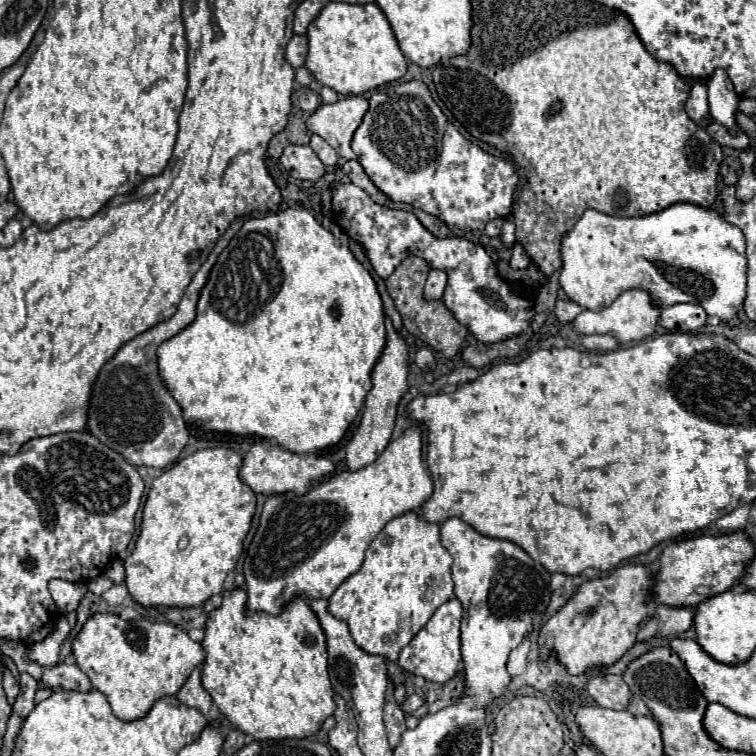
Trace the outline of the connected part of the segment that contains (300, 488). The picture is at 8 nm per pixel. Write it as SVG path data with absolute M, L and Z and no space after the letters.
M261 440L251 444L249 452L243 456L243 466L239 470L239 478L243 484L247 484L255 494L281 494L287 490L293 490L295 494L305 494L313 480L319 480L321 476L327 476L335 470L335 464L327 456L299 456L289 450L283 450L281 446Z

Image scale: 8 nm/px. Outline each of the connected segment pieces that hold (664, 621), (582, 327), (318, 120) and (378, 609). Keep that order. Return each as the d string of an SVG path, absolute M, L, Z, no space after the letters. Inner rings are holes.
M659 604L655 616L651 616L651 620L643 626L637 640L645 640L651 636L677 636L689 630L691 624L693 624L693 608L687 606L673 608Z
M627 290L623 294L619 294L619 298L599 310L599 312L593 312L593 310L583 310L571 324L573 324L573 330L577 334L583 334L583 336L589 336L589 334L609 334L609 336L615 336L619 342L639 342L647 336L651 336L655 332L655 324L659 320L659 308L653 306L653 300L647 292L643 290Z
M347 96L335 104L321 104L309 118L307 128L319 134L341 158L355 158L351 138L365 116L369 102L365 96Z
M407 512L393 518L379 532L365 552L365 562L359 572L351 574L329 598L327 610L347 622L349 632L355 644L367 654L383 656L391 662L397 662L399 652L411 642L411 638L427 624L433 612L453 598L453 580L451 580L451 554L443 548L439 540L439 526L427 522L417 512Z

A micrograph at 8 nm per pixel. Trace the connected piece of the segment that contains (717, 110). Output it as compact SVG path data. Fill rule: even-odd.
M715 70L715 74L709 78L707 92L709 92L709 110L713 120L725 126L731 134L735 134L739 130L735 120L739 96L735 94L733 84L723 70Z

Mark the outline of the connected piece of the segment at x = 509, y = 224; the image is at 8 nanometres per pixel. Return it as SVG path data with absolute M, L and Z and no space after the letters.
M507 217L504 219L500 239L503 244L513 246L515 243L515 223L513 218Z

